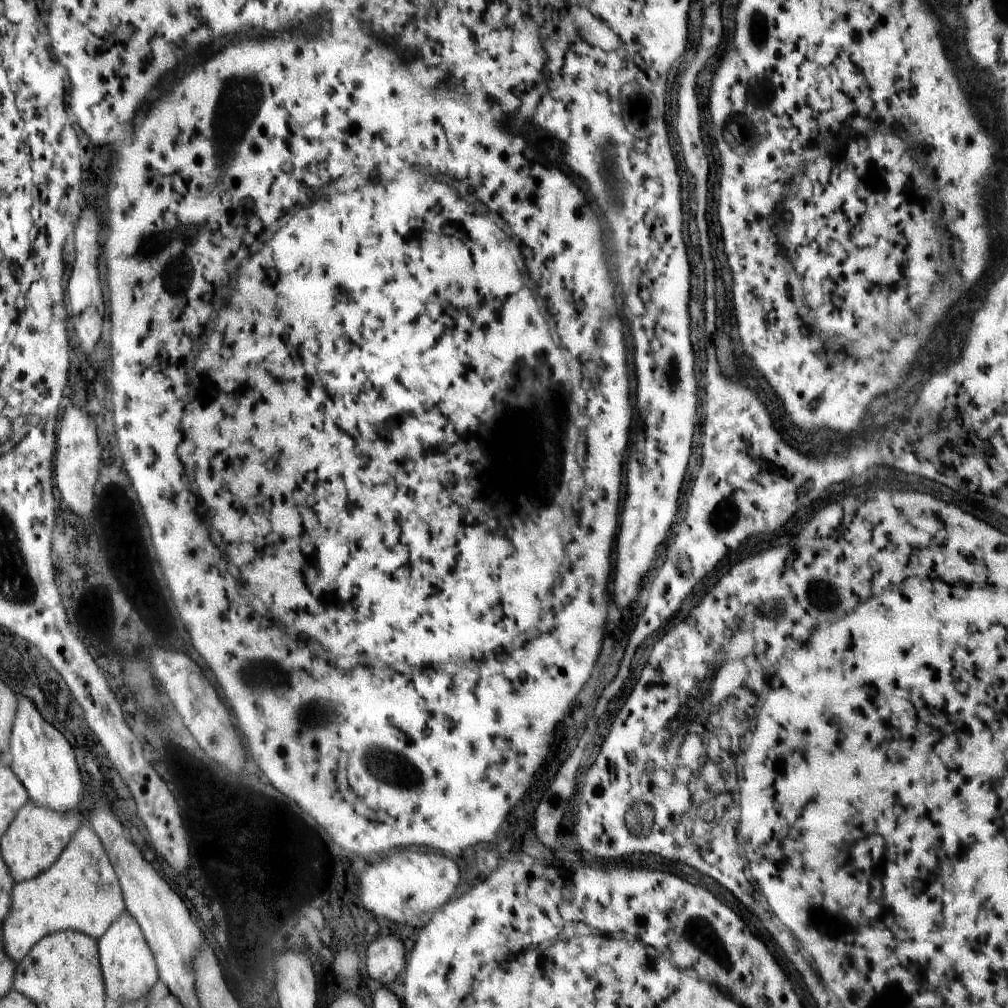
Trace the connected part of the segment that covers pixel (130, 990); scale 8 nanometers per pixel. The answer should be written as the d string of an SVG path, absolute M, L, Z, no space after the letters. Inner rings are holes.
M128 912L114 921L97 940L100 944L101 969L104 971L106 981L106 994L111 1000L140 1000L152 990L152 986L158 982L156 956L145 939L140 924Z

